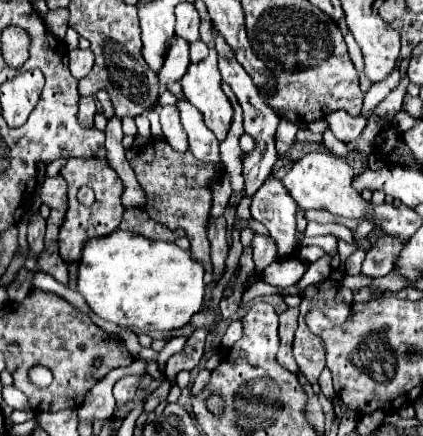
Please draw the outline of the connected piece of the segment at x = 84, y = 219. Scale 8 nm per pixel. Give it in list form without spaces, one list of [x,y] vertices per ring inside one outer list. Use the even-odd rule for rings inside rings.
[[[66,159],[66,165],[60,169],[60,175],[68,183],[68,209],[60,227],[58,245],[60,245],[60,257],[68,263],[68,261],[78,261],[82,253],[82,245],[88,237],[108,235],[118,229],[120,217],[124,213],[124,207],[122,207],[124,185],[122,185],[122,179],[116,175],[116,171],[110,169],[110,165],[104,159]],[[82,185],[94,185],[96,201],[92,207],[84,207],[76,199],[76,191]]]

